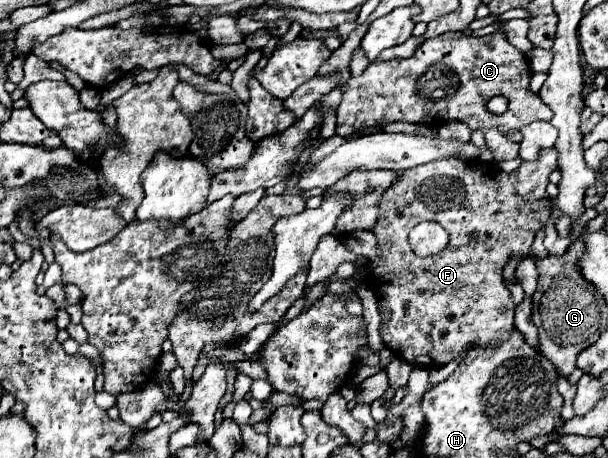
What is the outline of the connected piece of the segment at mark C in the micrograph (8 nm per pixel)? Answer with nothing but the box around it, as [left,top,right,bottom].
[336,33,552,137]

